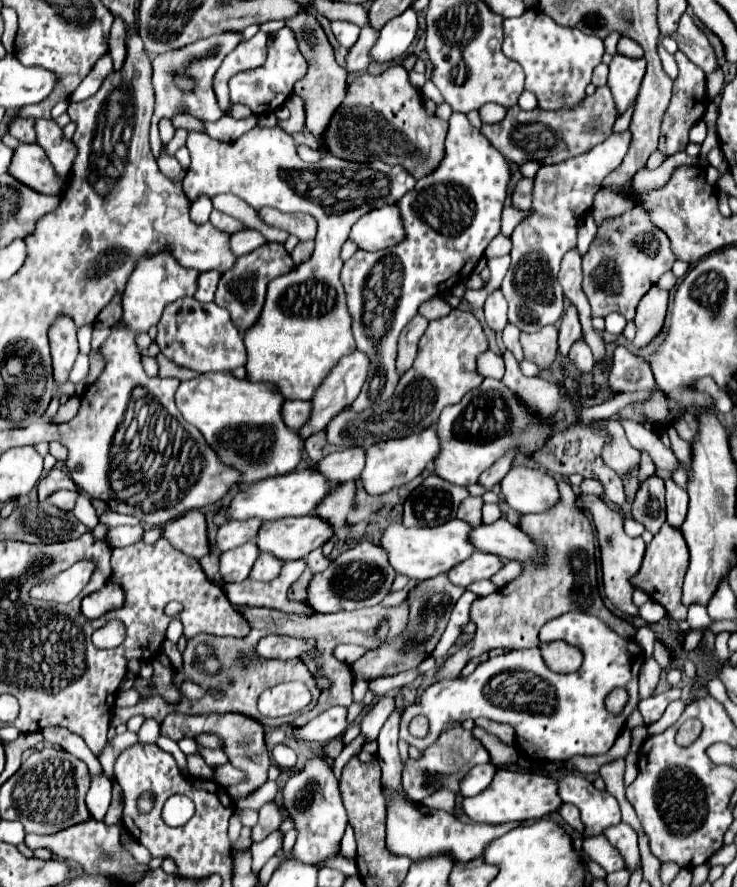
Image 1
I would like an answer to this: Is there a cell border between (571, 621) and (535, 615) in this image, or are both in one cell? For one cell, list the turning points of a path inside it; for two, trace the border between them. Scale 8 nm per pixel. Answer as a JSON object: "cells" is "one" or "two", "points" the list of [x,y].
{"cells":"two","points":[[539,643],[539,631],[542,629],[542,626],[545,626],[546,622],[566,612],[590,613],[599,618]]}

